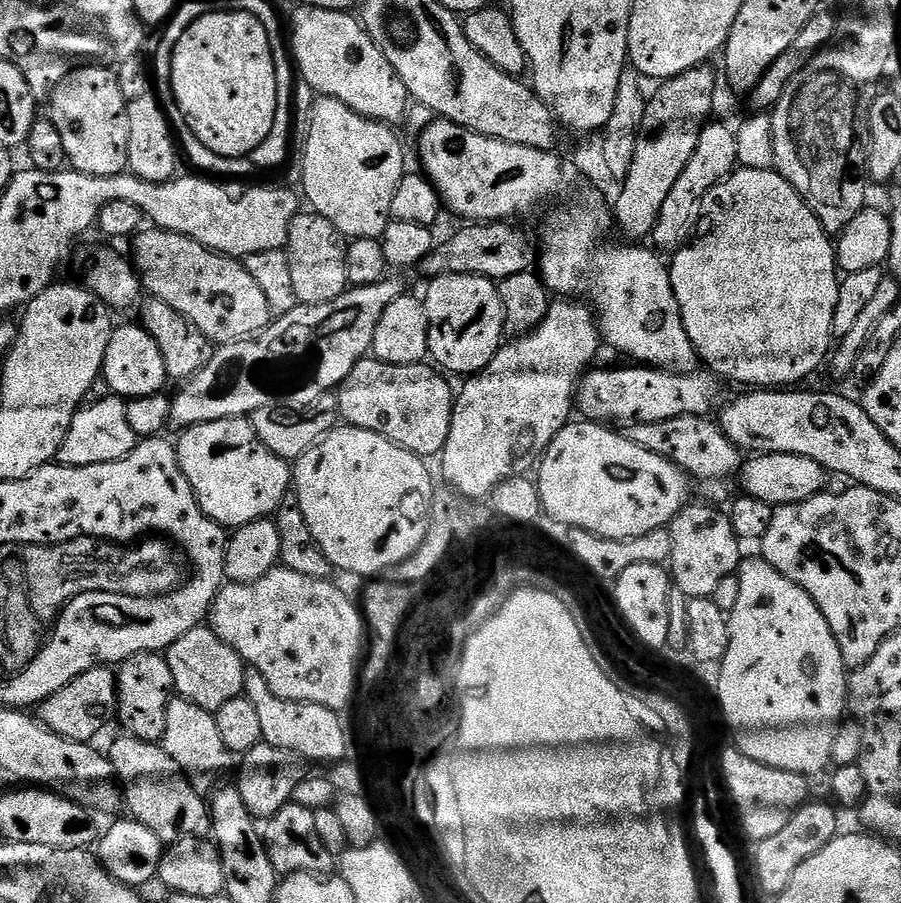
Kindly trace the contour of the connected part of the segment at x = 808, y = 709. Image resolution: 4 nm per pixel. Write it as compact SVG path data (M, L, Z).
M762 558L756 560L745 559L738 569L740 581L738 582L738 602L728 618L728 629L730 630L730 646L726 650L723 660L718 665L720 677L714 685L714 696L718 701L718 707L727 711L728 721L738 725L741 744L745 744L748 755L746 758L754 758L754 762L762 762L771 768L781 768L787 772L799 772L805 778L812 778L815 772L820 772L824 767L829 767L832 759L832 736L838 725L845 719L846 705L848 702L848 677L849 669L844 666L842 650L838 650L838 642L830 630L830 622L822 618L822 610L814 606L814 598L802 590L790 578L778 574L774 566L770 566Z

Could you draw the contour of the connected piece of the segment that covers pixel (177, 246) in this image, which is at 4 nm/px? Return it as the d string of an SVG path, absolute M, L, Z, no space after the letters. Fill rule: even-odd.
M155 226L141 231L131 244L130 256L134 261L136 275L140 278L143 291L151 299L166 302L166 306L182 314L204 337L212 341L213 345L223 346L239 340L251 340L272 323L274 317L270 306L266 306L266 297L262 295L262 289L258 287L258 282L254 282L254 278L250 278L250 274L239 259L221 256L220 253L212 252L206 246L182 234L166 232Z

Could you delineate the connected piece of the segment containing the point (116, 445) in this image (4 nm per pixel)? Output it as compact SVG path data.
M111 394L105 397L105 400L96 400L93 404L85 403L74 414L70 422L70 430L66 430L66 438L56 452L56 460L59 463L77 468L94 466L102 462L118 462L124 460L136 449L138 437L126 419L125 401Z

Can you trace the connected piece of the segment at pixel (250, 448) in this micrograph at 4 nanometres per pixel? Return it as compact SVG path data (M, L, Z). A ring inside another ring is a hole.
M235 416L235 418L226 418L218 422L202 422L195 424L192 428L183 429L179 435L180 440L175 441L178 466L182 474L186 474L186 482L190 482L200 509L226 530L235 530L255 520L275 517L280 503L287 496L289 499L290 489L293 487L292 468L289 461L271 452L261 442L251 419Z

